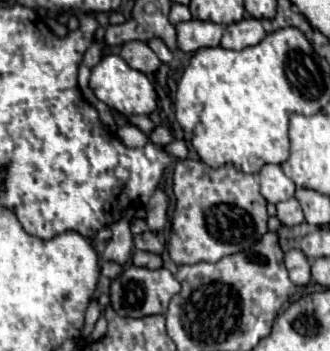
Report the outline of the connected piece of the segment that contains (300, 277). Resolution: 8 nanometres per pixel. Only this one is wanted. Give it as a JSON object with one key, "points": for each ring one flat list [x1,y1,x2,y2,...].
{"points":[[292,248,292,250,286,252,284,262,286,262,286,268,288,268,290,280,296,286,306,286,308,280,310,280,310,264,308,264,308,258,304,256,304,252,298,250,298,248]]}

